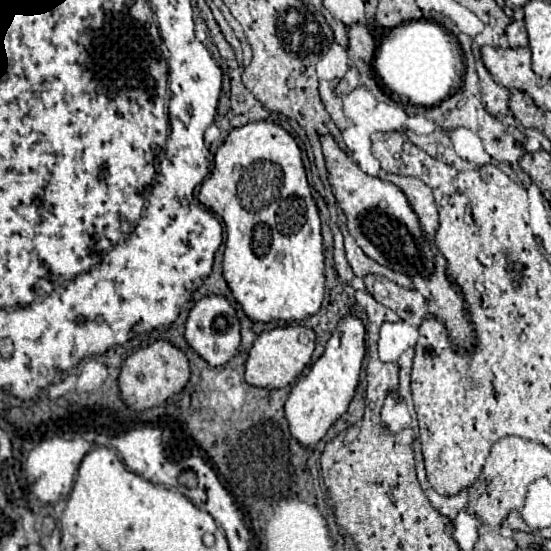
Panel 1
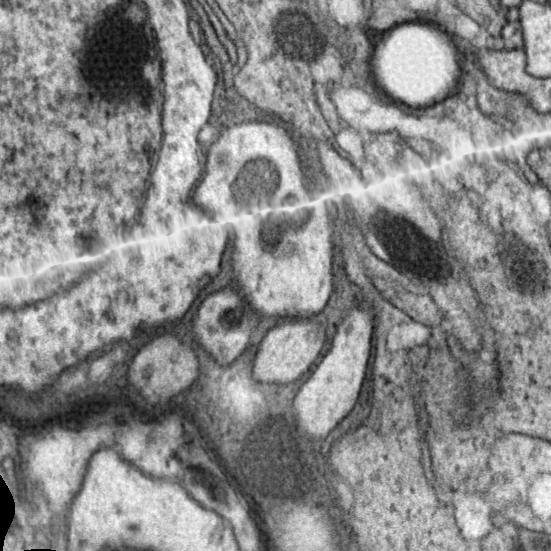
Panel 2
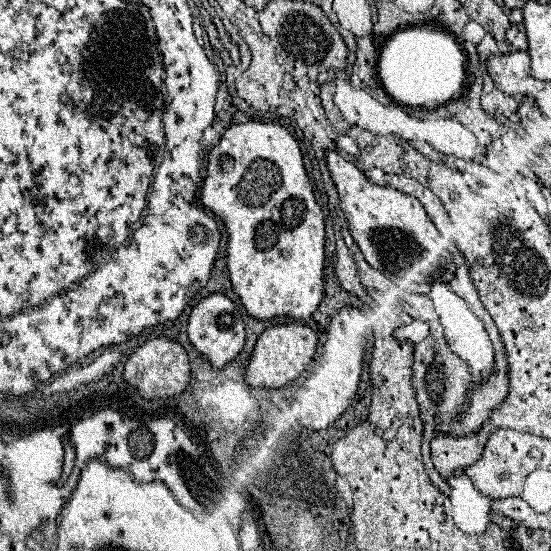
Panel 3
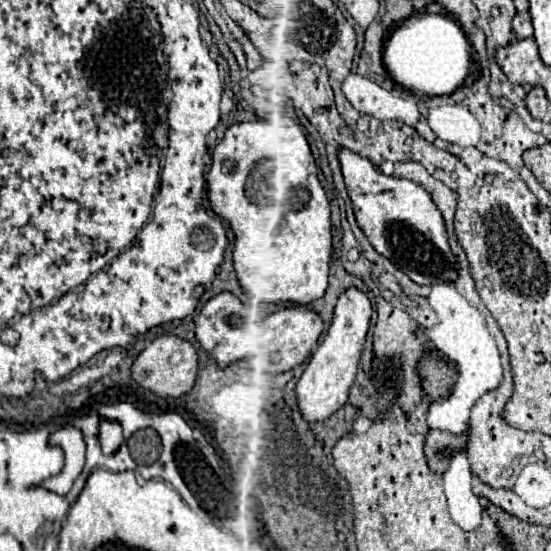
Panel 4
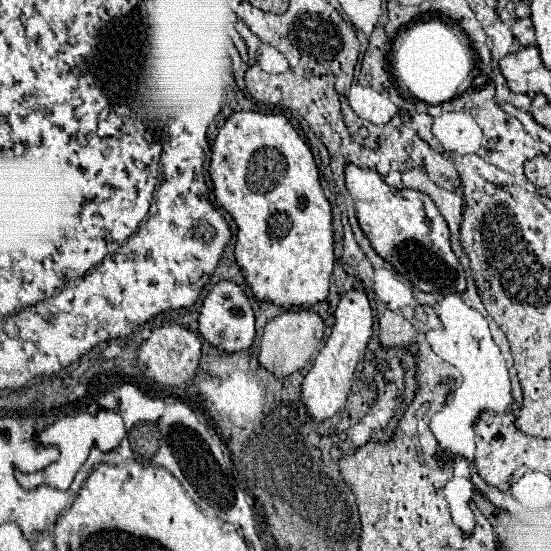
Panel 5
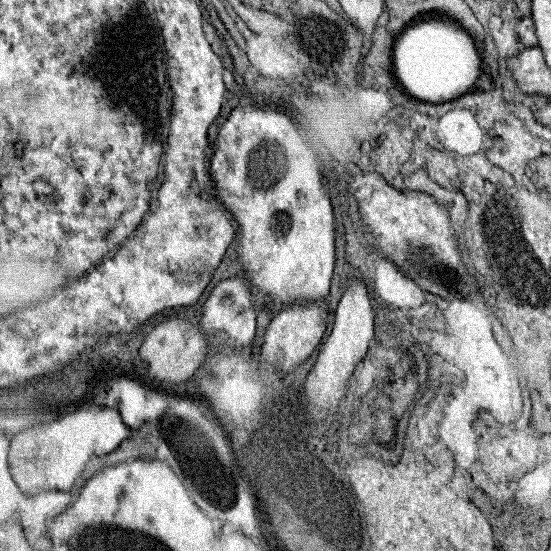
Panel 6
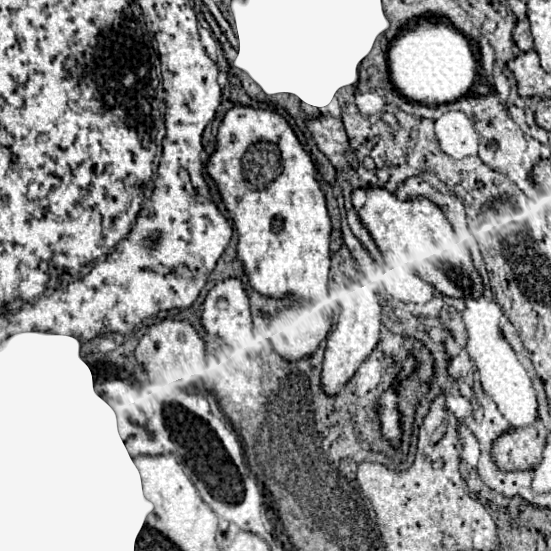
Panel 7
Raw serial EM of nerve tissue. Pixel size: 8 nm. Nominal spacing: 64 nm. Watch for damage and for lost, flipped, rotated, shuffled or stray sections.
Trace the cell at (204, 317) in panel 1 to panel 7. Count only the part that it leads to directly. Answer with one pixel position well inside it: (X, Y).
(226, 311)

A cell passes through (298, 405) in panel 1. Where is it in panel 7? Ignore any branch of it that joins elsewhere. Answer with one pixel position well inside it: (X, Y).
(359, 330)

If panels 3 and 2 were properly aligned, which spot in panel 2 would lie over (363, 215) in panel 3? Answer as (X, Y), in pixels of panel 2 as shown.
(373, 207)

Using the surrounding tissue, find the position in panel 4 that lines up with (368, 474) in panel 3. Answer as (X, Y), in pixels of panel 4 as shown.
(364, 472)

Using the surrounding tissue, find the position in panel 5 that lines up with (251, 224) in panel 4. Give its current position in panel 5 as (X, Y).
(250, 217)

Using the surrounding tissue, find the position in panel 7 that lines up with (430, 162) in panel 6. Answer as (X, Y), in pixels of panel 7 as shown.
(424, 165)

